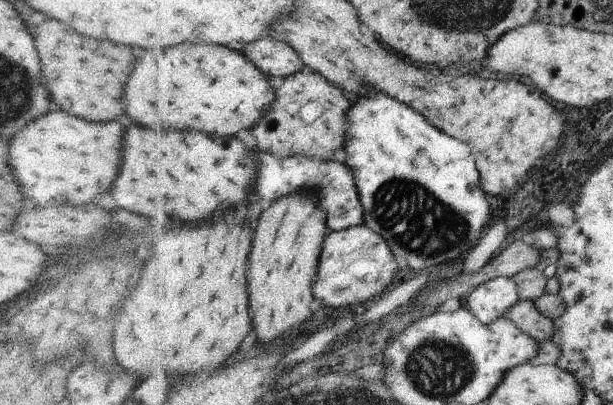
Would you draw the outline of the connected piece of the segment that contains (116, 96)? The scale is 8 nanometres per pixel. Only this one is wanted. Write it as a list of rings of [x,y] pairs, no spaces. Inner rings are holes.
[[[56,19],[36,27],[32,37],[40,53],[42,73],[48,81],[52,101],[60,109],[88,121],[114,121],[124,113],[124,85],[138,59],[132,47],[78,35]]]

